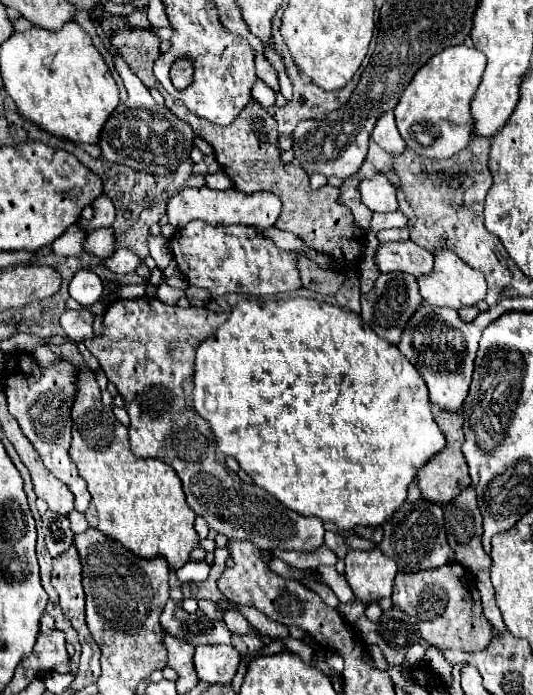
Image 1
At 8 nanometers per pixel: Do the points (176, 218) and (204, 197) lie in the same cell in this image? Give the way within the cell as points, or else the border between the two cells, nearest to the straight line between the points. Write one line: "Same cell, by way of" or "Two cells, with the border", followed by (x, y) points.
Same cell, by way of (191, 211)

